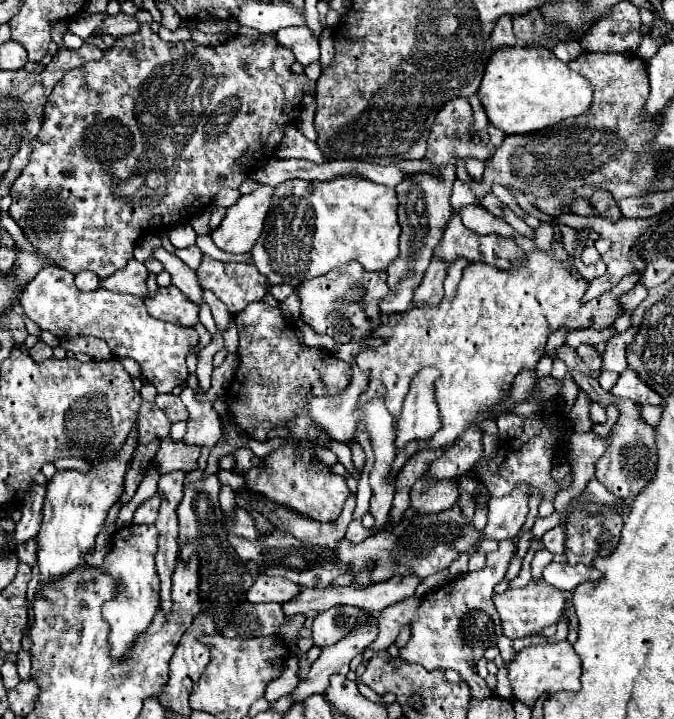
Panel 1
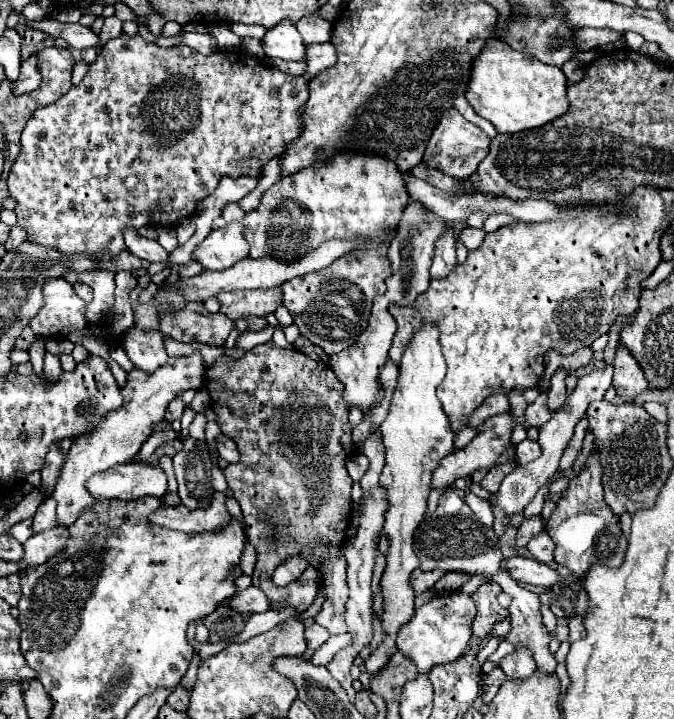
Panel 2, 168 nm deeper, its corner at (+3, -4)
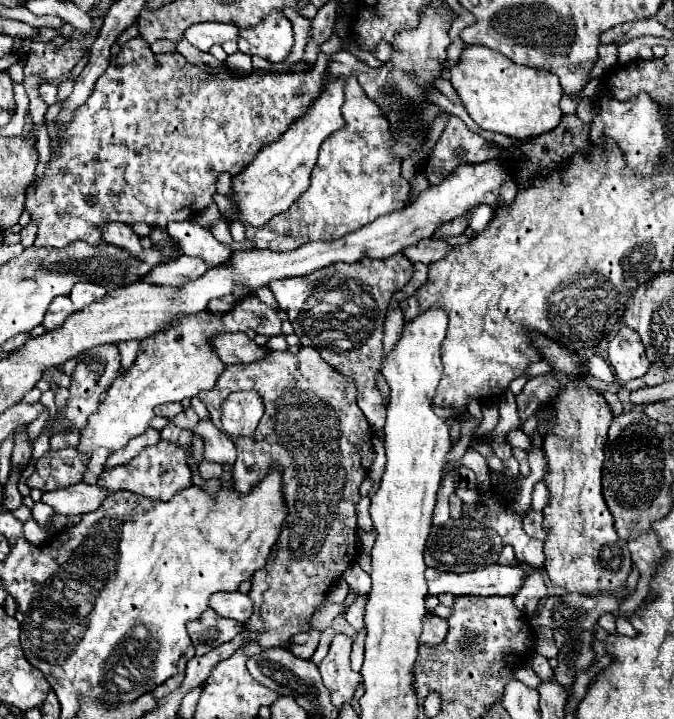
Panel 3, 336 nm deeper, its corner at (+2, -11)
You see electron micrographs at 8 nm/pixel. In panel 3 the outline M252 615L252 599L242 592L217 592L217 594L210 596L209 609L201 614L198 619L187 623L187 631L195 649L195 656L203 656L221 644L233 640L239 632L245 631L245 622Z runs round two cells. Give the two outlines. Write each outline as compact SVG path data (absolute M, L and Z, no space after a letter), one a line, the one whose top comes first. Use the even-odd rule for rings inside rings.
M217 592L209 599L209 609L222 618L231 618L245 625L253 615L253 603L250 596L242 592Z
M207 609L198 619L187 623L195 649L195 656L203 656L221 644L230 642L239 632L245 631L244 625L231 618L222 618L212 609Z

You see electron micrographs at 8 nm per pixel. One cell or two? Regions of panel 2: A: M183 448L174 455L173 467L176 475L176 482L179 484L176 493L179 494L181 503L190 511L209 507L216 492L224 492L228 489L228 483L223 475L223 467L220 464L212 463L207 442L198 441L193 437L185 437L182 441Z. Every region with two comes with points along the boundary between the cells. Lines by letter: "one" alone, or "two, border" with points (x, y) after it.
A: two, border (214, 465), (211, 468), (211, 483), (216, 491)

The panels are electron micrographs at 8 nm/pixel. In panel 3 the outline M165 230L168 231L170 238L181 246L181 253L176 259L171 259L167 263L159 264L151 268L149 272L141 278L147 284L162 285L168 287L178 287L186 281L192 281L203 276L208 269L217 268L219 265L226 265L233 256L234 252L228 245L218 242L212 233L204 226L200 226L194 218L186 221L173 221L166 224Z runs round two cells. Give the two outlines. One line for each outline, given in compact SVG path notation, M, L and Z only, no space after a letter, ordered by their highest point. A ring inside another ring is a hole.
M194 218L186 221L173 221L166 224L170 238L181 246L181 253L201 258L209 269L226 265L234 252L228 245L218 242L212 233L200 226Z
M180 253L176 259L171 259L167 263L151 268L141 278L141 281L153 285L178 287L186 281L192 281L203 276L208 269L208 265L201 258Z

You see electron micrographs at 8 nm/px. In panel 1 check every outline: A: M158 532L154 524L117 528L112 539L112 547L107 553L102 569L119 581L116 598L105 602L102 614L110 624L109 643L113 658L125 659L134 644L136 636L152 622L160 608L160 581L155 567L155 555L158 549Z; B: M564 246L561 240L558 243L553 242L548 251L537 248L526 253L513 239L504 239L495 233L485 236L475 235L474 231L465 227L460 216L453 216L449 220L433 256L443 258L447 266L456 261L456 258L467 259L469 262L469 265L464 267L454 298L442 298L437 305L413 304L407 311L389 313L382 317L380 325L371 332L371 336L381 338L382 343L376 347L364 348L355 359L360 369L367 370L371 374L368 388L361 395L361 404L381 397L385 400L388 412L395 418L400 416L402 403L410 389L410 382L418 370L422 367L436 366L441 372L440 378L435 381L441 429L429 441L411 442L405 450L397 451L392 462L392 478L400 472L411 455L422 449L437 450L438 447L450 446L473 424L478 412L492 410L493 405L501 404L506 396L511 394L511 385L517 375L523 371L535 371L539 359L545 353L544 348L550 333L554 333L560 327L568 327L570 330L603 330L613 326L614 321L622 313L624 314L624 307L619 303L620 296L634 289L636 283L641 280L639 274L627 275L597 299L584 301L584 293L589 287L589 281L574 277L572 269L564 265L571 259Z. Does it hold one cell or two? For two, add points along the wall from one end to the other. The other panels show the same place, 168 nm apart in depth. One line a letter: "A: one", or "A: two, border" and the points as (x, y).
A: one
B: two, border (527, 253), (521, 263), (505, 269), (481, 261), (469, 263)

